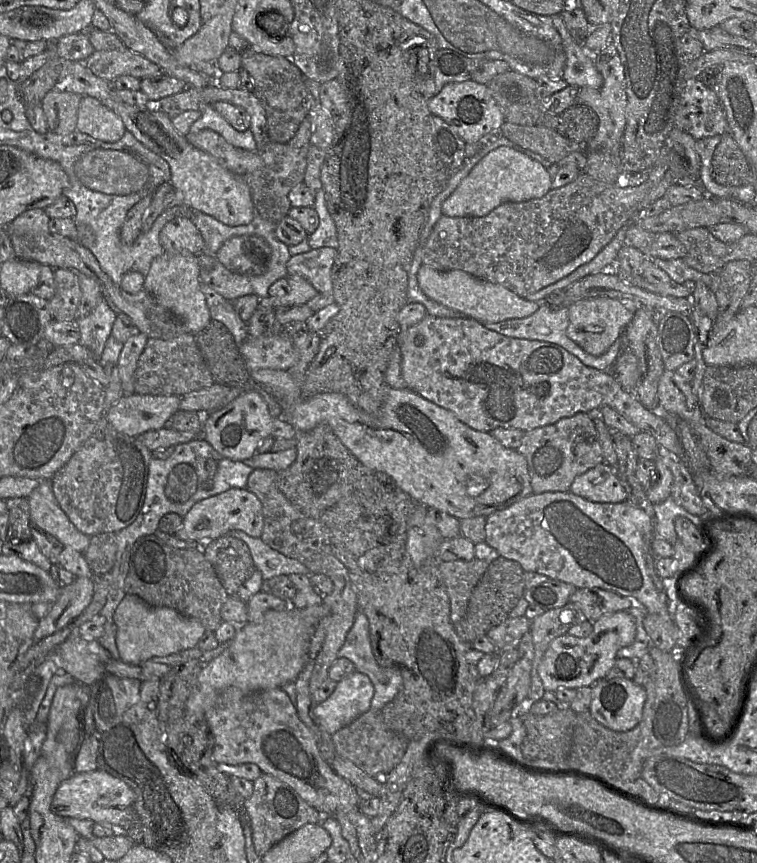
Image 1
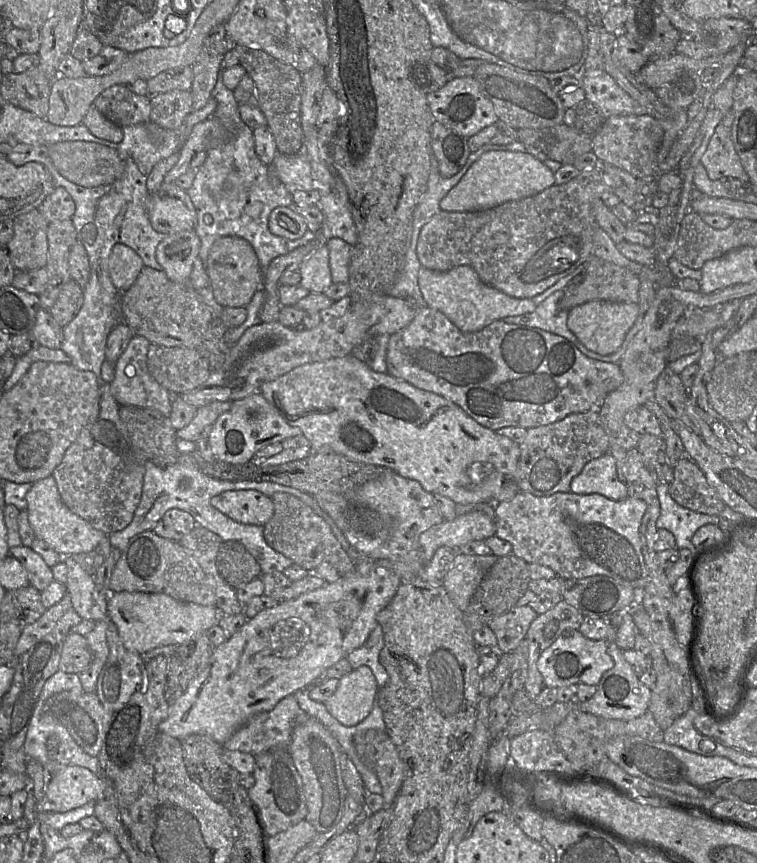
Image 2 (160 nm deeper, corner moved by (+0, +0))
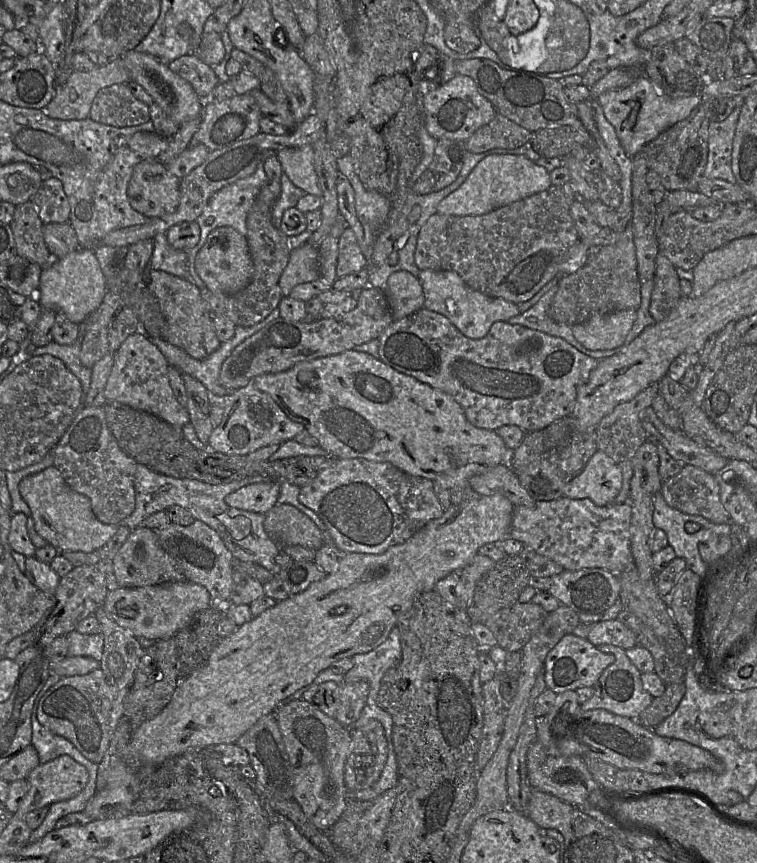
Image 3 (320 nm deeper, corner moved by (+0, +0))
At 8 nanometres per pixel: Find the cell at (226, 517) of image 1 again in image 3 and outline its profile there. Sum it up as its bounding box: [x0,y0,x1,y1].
[225,481,280,514]

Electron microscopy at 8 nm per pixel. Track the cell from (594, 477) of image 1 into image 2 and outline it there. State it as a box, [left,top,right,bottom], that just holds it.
[571,453,628,500]

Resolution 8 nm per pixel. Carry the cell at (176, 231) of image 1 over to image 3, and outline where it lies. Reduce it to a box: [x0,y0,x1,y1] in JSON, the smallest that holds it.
[127,159,180,218]

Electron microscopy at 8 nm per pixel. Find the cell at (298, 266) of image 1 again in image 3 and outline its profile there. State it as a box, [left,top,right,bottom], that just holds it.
[336,227,369,277]

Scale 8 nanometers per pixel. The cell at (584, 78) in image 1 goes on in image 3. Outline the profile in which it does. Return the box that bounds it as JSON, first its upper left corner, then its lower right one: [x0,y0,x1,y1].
[596,76,703,158]

